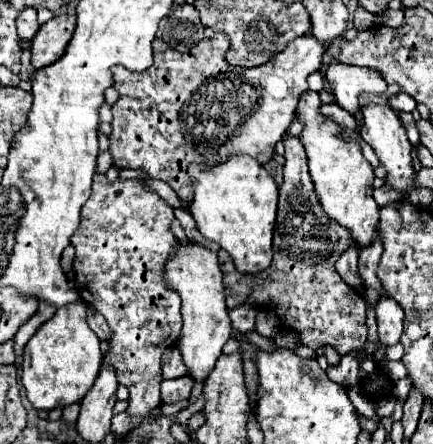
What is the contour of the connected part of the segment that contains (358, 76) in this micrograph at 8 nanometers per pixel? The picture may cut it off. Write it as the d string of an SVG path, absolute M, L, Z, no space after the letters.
M329 63L325 71L325 79L329 83L331 93L335 95L335 103L351 113L353 117L359 115L359 93L371 91L377 87L377 93L385 91L383 77L365 67L353 67L353 65L343 65L343 63Z

